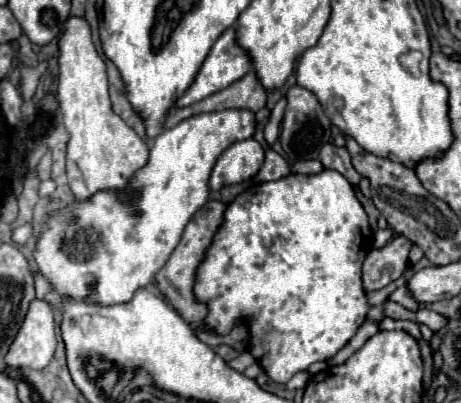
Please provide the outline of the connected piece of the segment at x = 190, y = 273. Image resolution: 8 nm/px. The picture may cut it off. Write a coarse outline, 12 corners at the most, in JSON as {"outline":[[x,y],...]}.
{"outline":[[206,202],[156,274],[158,292],[188,324],[206,306],[192,294],[194,270],[220,228],[224,206]]}

